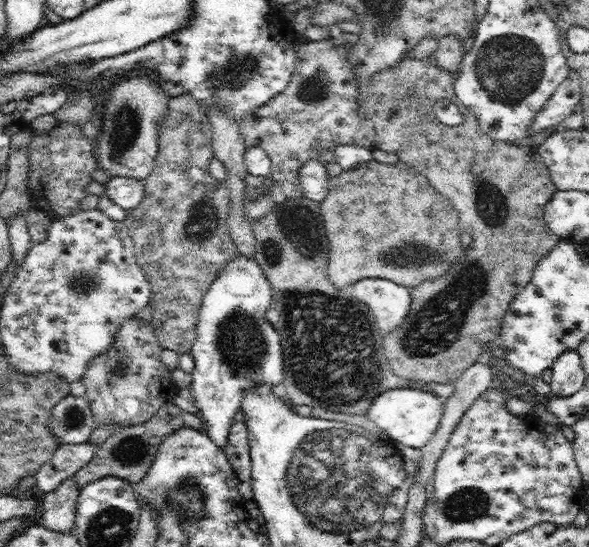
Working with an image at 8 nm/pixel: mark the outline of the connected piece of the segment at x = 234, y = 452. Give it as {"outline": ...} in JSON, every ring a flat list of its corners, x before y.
{"outline":[[235,420,229,432,229,442,224,448,227,460,231,463,237,478,245,482,251,478,252,464,249,450,249,437,247,436,247,423,245,420]]}

